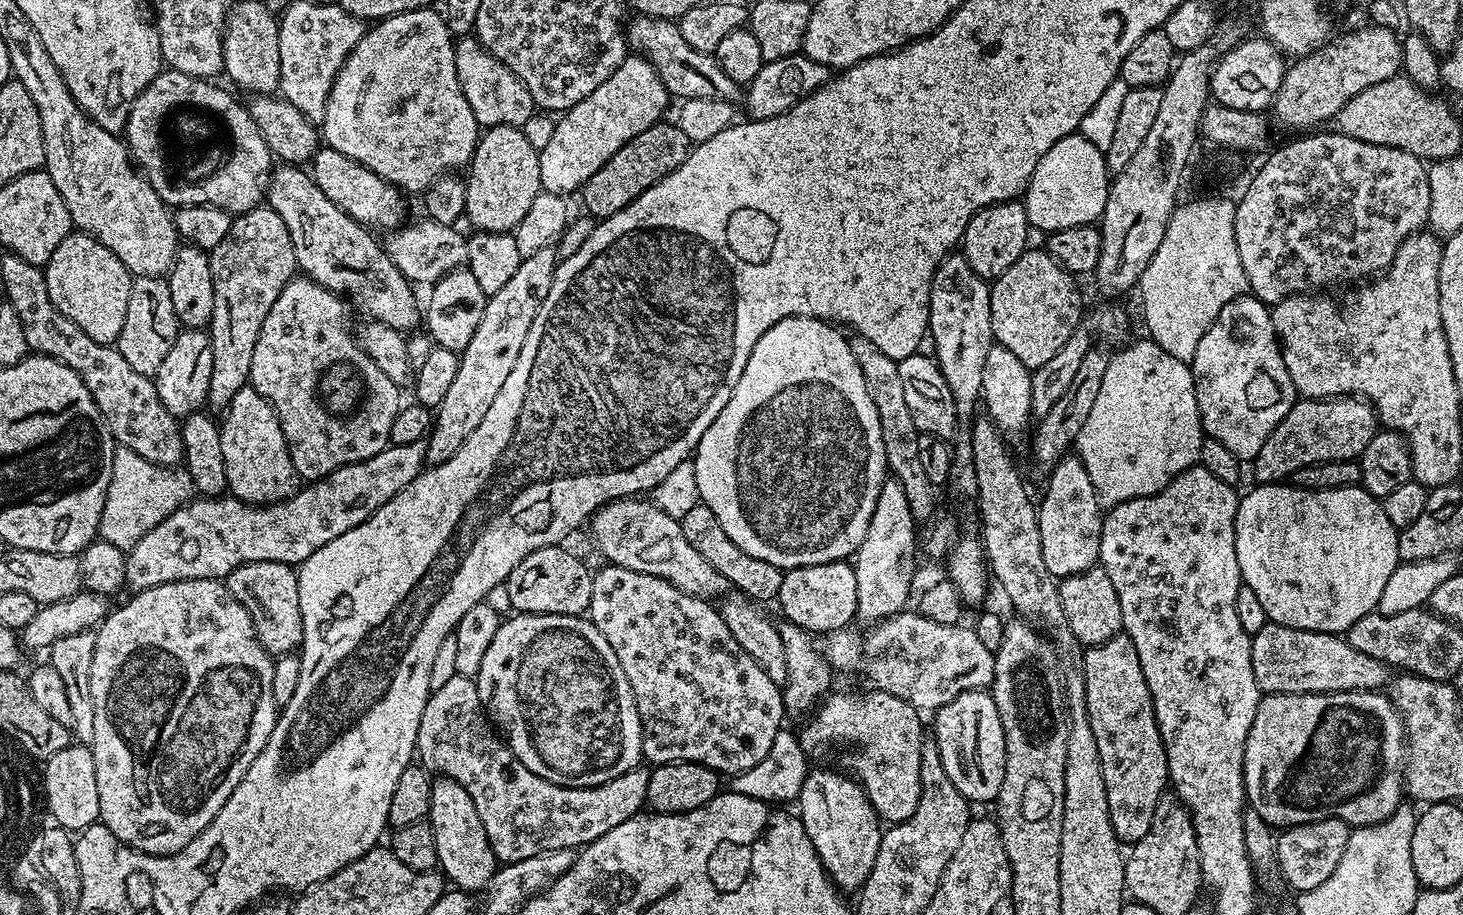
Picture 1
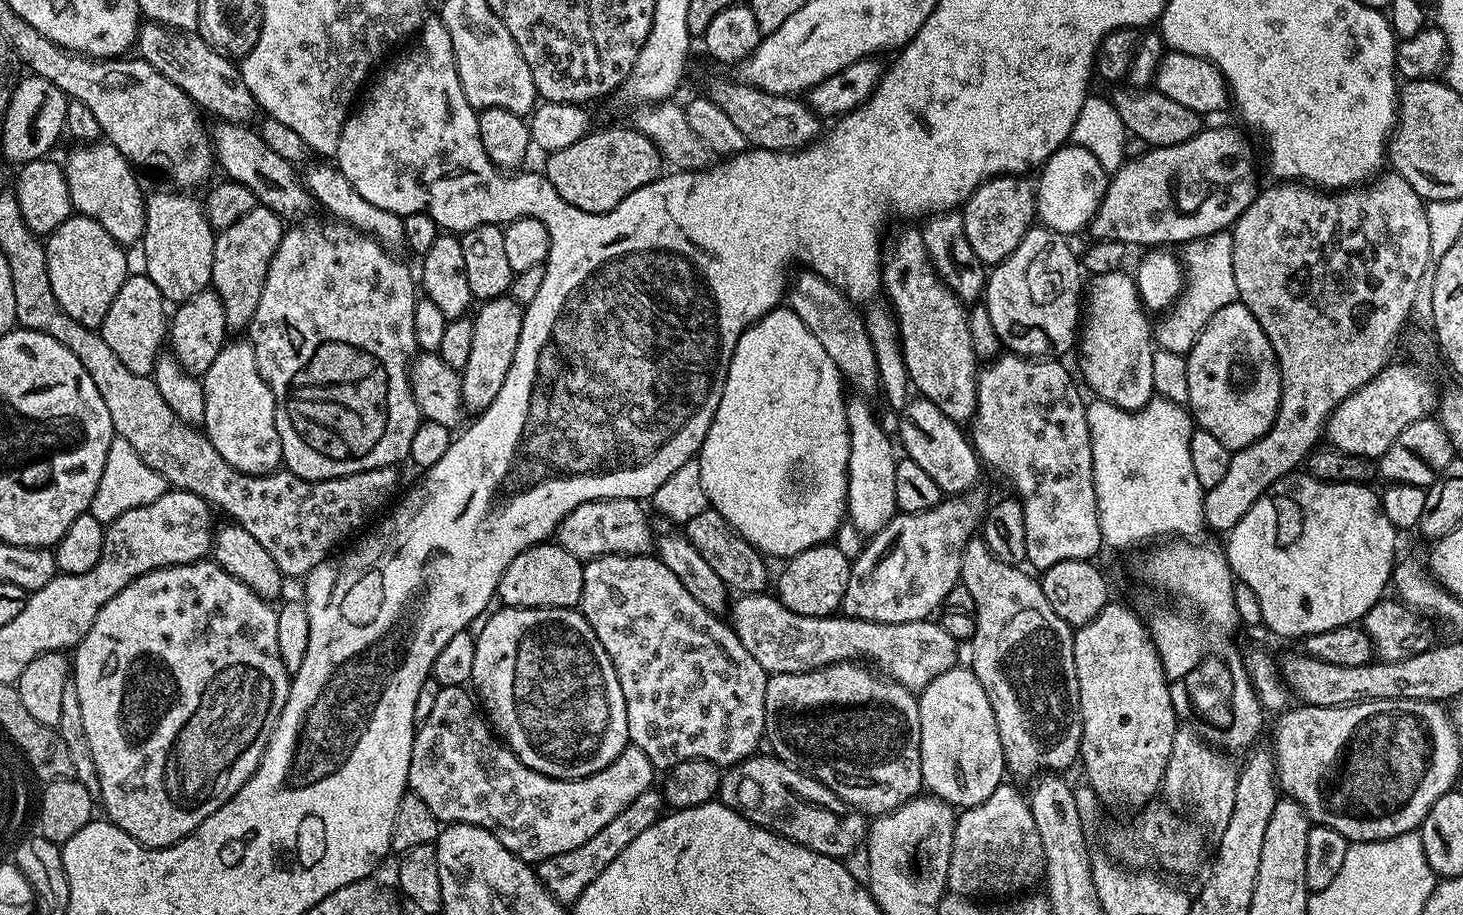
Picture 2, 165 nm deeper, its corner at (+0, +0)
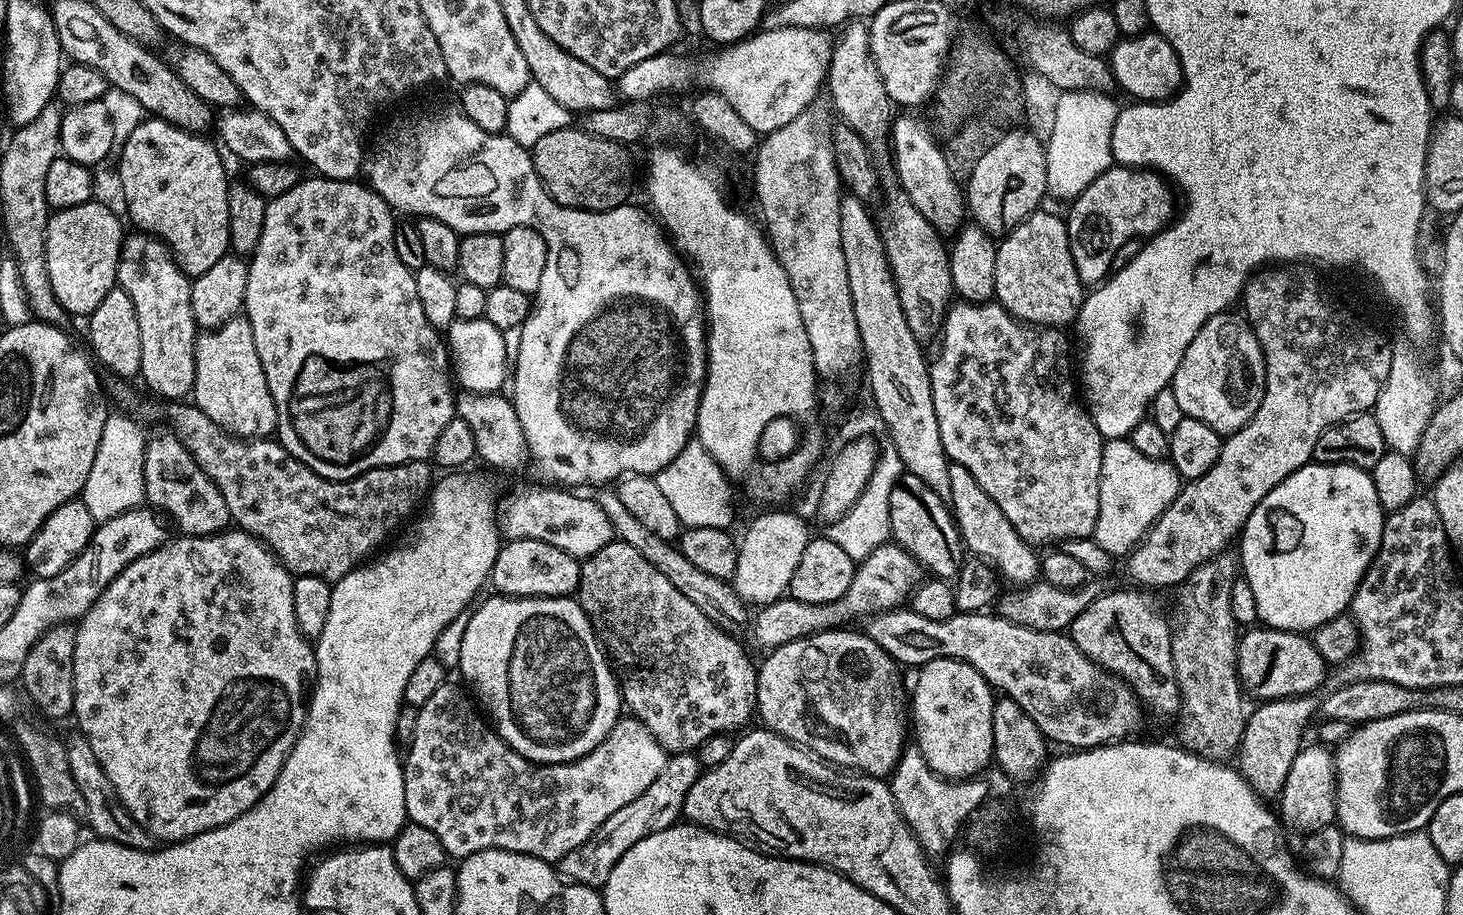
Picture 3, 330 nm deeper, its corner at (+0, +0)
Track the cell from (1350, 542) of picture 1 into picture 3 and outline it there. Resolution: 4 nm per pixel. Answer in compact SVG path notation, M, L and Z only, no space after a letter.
M1309 462L1270 490L1251 512L1238 540L1242 576L1254 593L1259 621L1265 627L1306 634L1343 615L1377 554L1385 515L1371 473L1349 464Z

